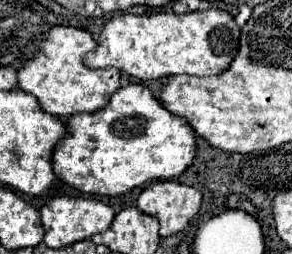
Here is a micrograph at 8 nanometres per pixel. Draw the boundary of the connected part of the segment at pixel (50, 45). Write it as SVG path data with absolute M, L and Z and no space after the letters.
M55 27L47 33L41 49L27 61L19 73L17 83L19 89L37 97L39 105L45 113L55 117L69 117L75 113L93 113L105 107L111 95L121 87L121 73L115 68L95 70L83 65L83 55L93 51L97 41L91 33L77 27Z

